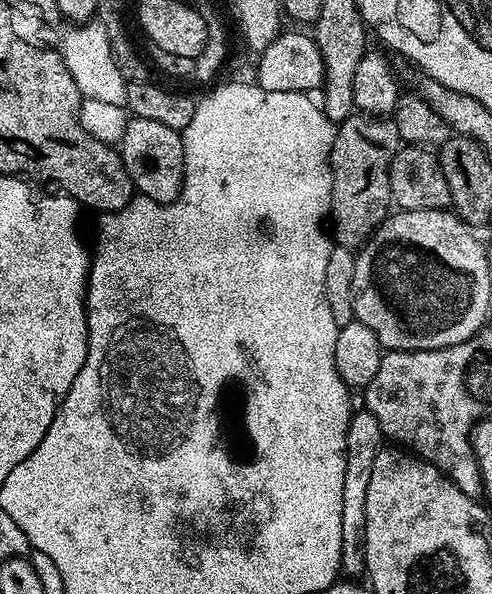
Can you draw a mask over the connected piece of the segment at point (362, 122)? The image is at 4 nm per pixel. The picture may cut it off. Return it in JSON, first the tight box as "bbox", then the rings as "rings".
{"bbox":[328,112,400,251],"rings":[[[355,112],[337,123],[332,135],[332,196],[328,215],[329,221],[334,221],[332,238],[337,245],[357,251],[370,241],[374,231],[388,217],[391,209],[390,165],[400,149],[398,129],[393,117]]]}

